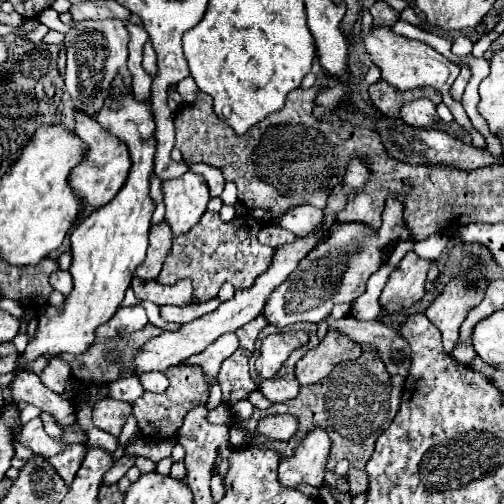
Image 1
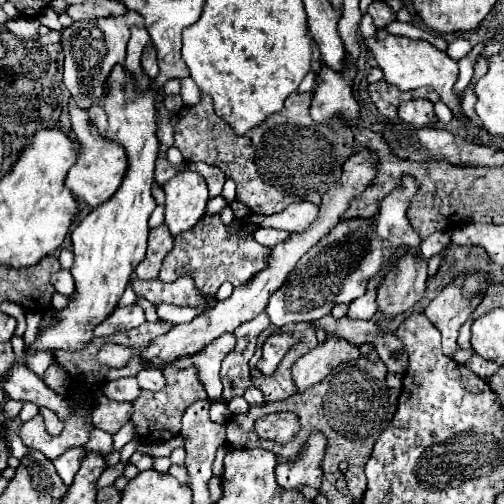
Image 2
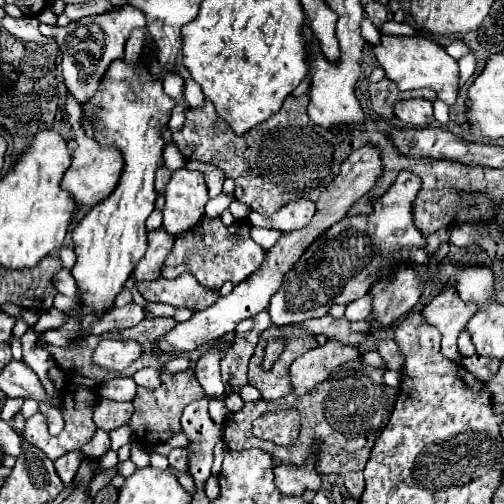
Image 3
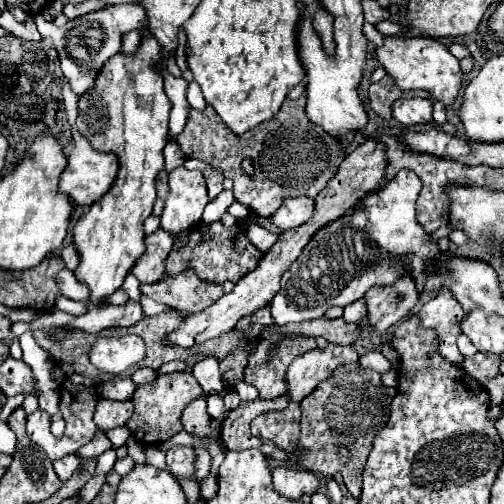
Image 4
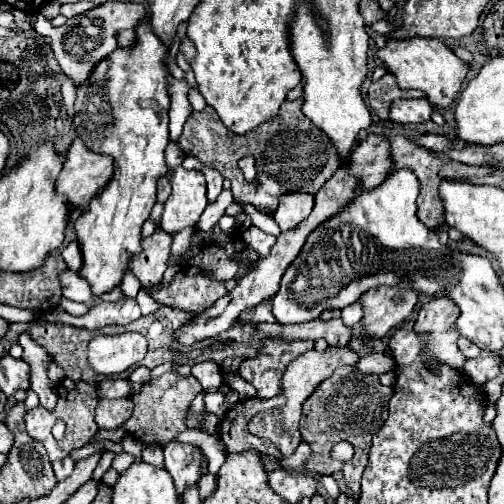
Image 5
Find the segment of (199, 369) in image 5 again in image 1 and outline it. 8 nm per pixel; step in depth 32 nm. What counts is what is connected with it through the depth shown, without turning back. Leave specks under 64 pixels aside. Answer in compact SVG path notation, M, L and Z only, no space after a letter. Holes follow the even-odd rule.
M224 334L220 336L220 340L216 340L214 344L210 344L202 354L192 356L192 360L186 360L186 366L200 366L204 378L208 380L208 410L214 408L216 404L222 402L222 392L220 392L220 382L218 382L218 370L224 358L228 358L228 354L232 354L238 348L238 338L236 334Z

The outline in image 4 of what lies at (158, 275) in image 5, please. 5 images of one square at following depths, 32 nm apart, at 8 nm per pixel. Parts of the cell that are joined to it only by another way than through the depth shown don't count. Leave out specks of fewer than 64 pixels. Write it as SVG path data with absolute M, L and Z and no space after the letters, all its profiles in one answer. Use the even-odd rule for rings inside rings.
M158 228L152 236L146 236L144 244L146 244L146 252L144 256L140 256L140 260L136 260L132 272L140 280L140 284L154 284L160 282L164 276L166 258L172 250L174 236Z

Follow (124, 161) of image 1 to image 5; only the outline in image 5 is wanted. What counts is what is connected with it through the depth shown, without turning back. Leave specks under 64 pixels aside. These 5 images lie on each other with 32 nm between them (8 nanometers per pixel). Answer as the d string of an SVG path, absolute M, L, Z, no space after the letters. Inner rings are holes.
M67 78L64 81L61 85L61 93L63 95L62 97L65 103L66 113L73 119L75 116L74 100L76 97L76 89L73 85L72 79ZM76 136L65 154L64 166L56 180L56 192L66 196L70 206L84 208L110 180L112 170L112 158L90 152Z

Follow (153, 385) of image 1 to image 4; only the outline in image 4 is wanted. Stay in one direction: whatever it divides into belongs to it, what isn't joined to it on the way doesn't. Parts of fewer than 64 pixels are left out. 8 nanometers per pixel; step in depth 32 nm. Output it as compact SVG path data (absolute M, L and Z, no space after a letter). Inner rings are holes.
M138 368L132 374L132 380L134 380L134 384L150 384L154 380L154 370L152 368Z

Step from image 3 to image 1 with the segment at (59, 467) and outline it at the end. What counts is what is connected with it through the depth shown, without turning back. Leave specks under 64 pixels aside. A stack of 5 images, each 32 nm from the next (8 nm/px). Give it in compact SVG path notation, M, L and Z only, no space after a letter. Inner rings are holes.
M76 444L76 446L68 446L62 454L50 458L50 464L56 468L56 472L60 474L60 478L66 482L66 484L72 484L82 460L86 456L86 448Z

